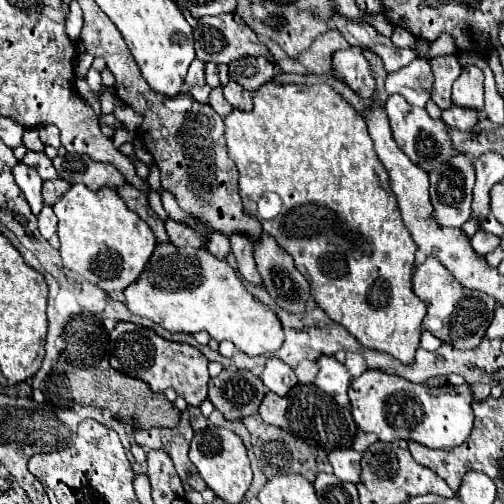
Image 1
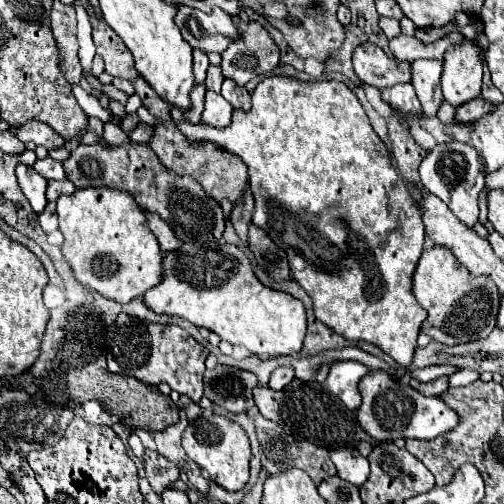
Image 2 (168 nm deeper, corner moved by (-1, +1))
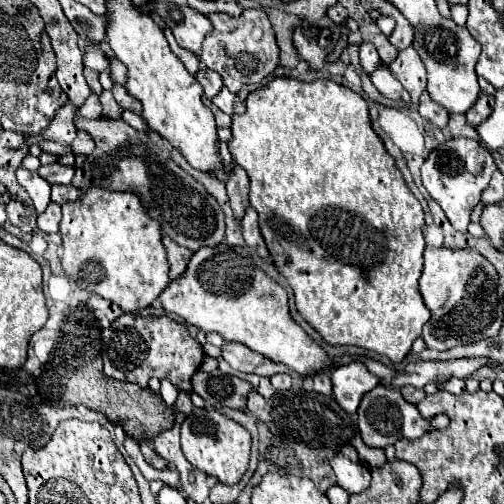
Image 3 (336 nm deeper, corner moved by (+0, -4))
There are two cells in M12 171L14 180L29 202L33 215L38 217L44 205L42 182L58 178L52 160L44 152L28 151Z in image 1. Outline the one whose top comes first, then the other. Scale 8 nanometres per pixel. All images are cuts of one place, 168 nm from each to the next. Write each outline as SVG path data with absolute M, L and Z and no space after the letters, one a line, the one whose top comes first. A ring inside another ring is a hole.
M28 151L20 158L18 163L21 163L29 168L36 170L36 173L44 180L51 180L58 178L52 160L50 160L44 152Z
M21 163L12 169L14 180L17 186L23 191L24 197L29 202L33 215L38 217L44 205L42 198L42 182L44 181L36 170Z

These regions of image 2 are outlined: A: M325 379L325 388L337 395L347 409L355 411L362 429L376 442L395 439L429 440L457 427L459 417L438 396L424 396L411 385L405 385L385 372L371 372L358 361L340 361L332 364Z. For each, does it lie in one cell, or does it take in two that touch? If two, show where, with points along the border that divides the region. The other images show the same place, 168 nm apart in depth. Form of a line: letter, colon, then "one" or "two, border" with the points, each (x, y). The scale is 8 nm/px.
A: two, border (370, 372), (358, 384), (361, 400), (359, 406), (354, 410)

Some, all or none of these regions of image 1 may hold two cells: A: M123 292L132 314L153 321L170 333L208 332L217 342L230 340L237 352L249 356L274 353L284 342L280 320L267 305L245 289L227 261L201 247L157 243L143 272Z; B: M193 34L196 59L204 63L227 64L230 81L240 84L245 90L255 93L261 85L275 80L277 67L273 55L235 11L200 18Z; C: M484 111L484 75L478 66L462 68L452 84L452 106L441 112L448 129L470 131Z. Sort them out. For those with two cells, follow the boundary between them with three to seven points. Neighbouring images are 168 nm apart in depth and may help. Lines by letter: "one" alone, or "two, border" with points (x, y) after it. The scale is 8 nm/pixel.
A: one
B: two, border (272, 62), (264, 56), (255, 57), (247, 55), (238, 57), (227, 64)
C: two, border (452, 104), (477, 109), (481, 112)

